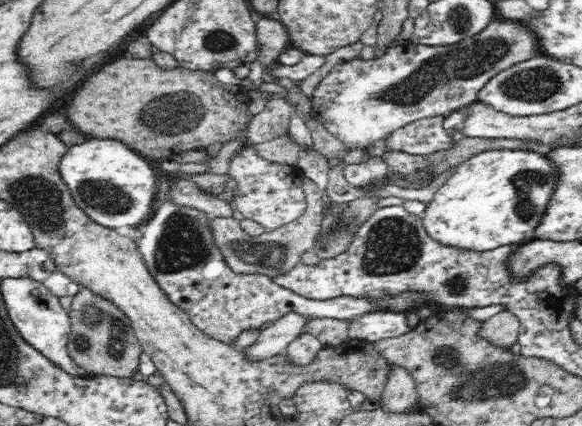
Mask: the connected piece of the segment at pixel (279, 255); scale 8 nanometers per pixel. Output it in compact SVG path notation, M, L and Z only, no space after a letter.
M304 177L302 181L303 190L306 195L306 211L303 216L291 224L266 232L258 237L246 236L240 227L240 221L233 217L219 217L210 219L215 244L220 249L228 267L235 273L245 275L265 275L267 277L279 277L283 273L289 273L297 265L302 264L302 256L312 252L315 241L320 237L320 226L324 221L324 209L322 192L311 179Z

